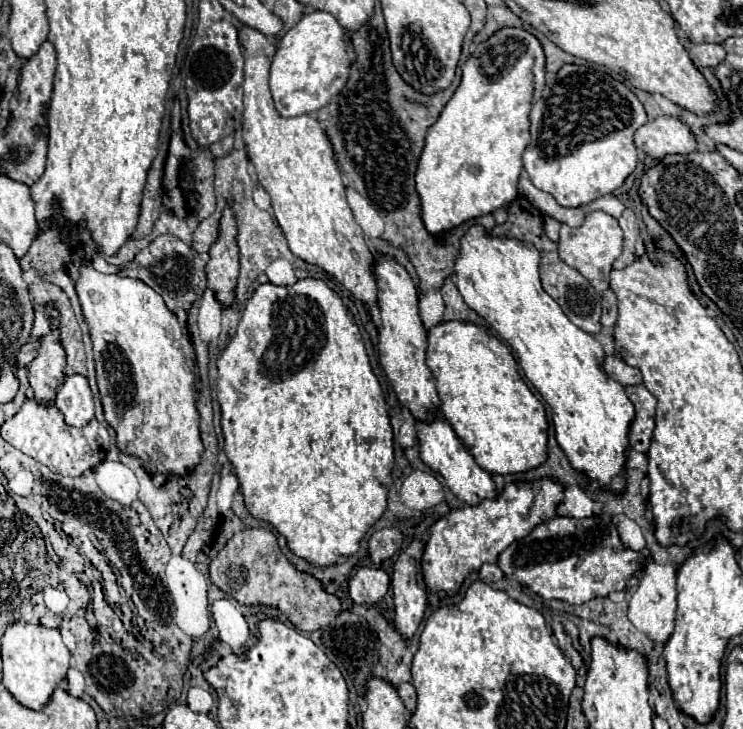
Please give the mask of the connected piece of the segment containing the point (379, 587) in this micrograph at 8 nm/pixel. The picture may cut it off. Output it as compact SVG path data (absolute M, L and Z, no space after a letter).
M362 567L348 581L350 597L358 605L374 605L386 595L388 583L390 579L384 569Z

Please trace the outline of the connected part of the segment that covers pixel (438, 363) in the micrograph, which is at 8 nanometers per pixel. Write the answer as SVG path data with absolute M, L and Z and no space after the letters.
M448 321L428 331L426 365L436 379L442 415L476 463L492 475L524 473L548 457L548 419L544 405L518 373L510 349L488 329Z

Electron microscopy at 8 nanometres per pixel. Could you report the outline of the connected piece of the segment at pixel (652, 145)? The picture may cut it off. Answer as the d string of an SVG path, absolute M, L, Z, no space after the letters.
M656 117L634 133L634 145L654 159L662 159L670 153L696 151L696 139L692 131L676 117Z

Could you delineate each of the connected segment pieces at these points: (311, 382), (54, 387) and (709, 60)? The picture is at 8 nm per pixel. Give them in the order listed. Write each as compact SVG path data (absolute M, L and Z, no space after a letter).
M302 279L296 285L290 287L276 287L272 283L260 285L254 295L250 297L246 311L238 323L236 335L230 339L224 353L218 357L218 403L222 409L222 433L224 433L224 453L230 459L234 467L234 475L238 477L244 503L252 517L262 519L270 523L282 537L286 537L288 549L316 565L316 567L328 567L338 563L340 557L350 557L360 549L360 539L366 535L366 531L382 517L386 511L386 493L390 485L390 473L394 465L394 447L392 447L392 427L390 417L386 411L386 403L382 397L380 383L376 375L372 373L370 359L364 349L364 341L360 337L360 331L354 323L354 317L350 315L348 307L342 303L342 299L320 279Z
M44 307L44 315L50 321L52 331L40 339L38 357L28 365L28 381L32 389L32 397L38 405L46 405L54 401L54 395L60 391L64 383L64 367L66 353L60 345L60 331L54 307Z
M692 45L690 47L690 59L696 67L716 67L724 61L726 51L722 45Z

